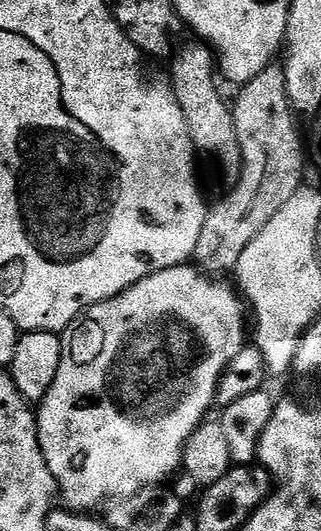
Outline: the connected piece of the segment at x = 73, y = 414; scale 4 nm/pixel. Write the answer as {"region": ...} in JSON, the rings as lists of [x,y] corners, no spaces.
{"region":[[[181,265],[178,267],[171,267],[170,269],[162,269],[161,271],[155,271],[152,275],[147,275],[142,281],[138,281],[134,285],[130,285],[130,289],[126,289],[122,293],[118,293],[114,297],[110,297],[105,303],[96,303],[93,307],[89,307],[72,322],[71,327],[67,327],[62,333],[60,344],[62,345],[62,361],[58,365],[58,377],[54,377],[54,385],[50,385],[50,393],[46,393],[46,397],[39,404],[38,407],[38,430],[40,433],[40,444],[42,445],[42,453],[46,457],[46,465],[50,465],[50,473],[54,473],[56,478],[56,485],[58,488],[59,498],[64,498],[63,506],[69,511],[75,511],[77,513],[92,513],[97,509],[103,508],[105,504],[114,499],[122,499],[126,495],[133,495],[138,493],[142,489],[147,487],[159,487],[167,484],[168,478],[171,477],[175,471],[181,470],[184,461],[184,446],[188,438],[192,436],[198,430],[201,423],[205,422],[209,418],[208,410],[211,409],[212,403],[217,402],[218,392],[220,389],[220,376],[224,374],[224,371],[230,365],[230,361],[234,361],[234,357],[238,357],[240,351],[245,350],[246,343],[244,343],[244,315],[246,319],[246,307],[242,302],[241,296],[238,294],[235,286],[227,287],[226,284],[220,283],[224,281],[217,281],[212,277],[205,277],[195,266]]]}

